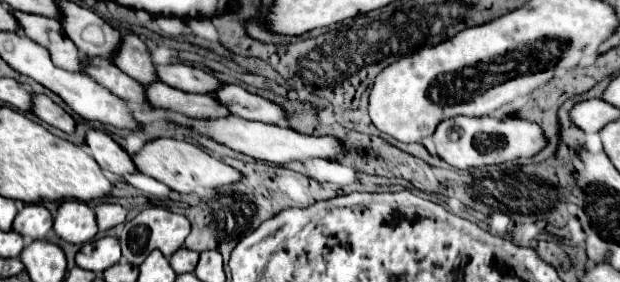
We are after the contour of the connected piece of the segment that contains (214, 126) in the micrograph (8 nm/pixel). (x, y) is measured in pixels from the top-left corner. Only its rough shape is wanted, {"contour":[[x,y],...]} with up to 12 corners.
{"contour":[[241,117],[193,121],[195,131],[275,165],[339,159],[333,135]]}

